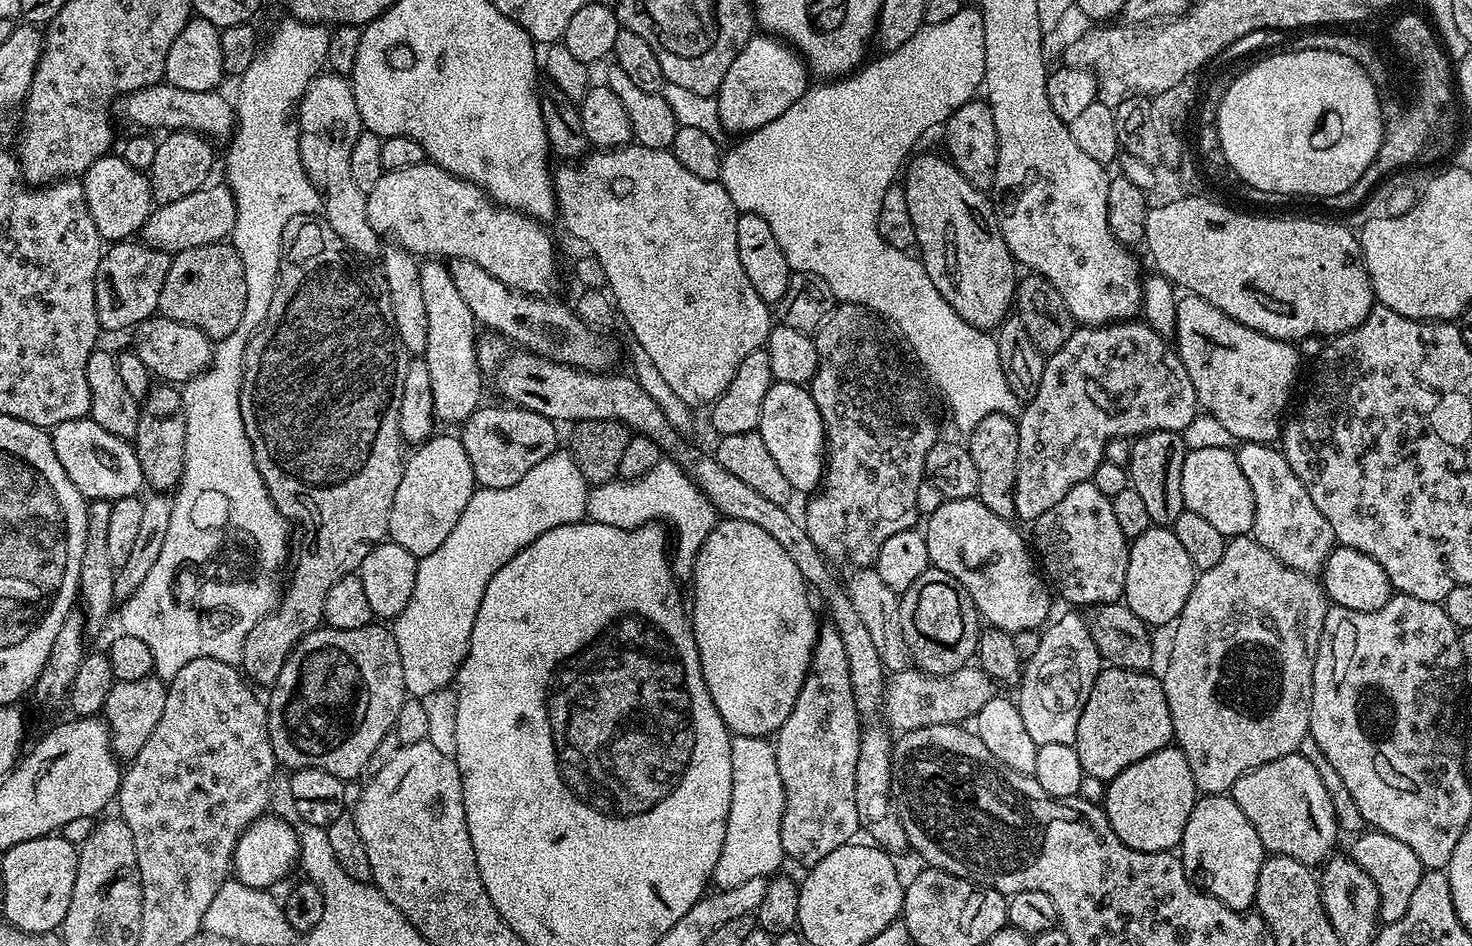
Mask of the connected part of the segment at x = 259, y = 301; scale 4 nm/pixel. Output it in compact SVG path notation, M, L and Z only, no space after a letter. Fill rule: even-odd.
M264 262L264 266L266 266L266 274L245 272L246 304L238 328L215 345L212 363L203 372L197 374L193 380L189 380L183 385L182 395L184 398L184 417L186 418L184 476L180 479L174 492L170 526L166 529L166 542L162 546L162 554L158 554L158 562L154 562L154 566L150 566L150 574L146 574L146 578L142 578L142 586L138 586L132 597L123 601L121 607L124 608L120 612L122 632L146 642L146 646L152 654L155 675L165 682L172 680L174 674L178 674L178 670L182 670L182 666L186 666L186 662L194 662L194 658L218 658L229 662L239 662L242 658L242 646L246 642L246 634L250 634L250 630L254 630L254 626L262 616L266 616L275 610L282 595L279 568L284 563L287 565L290 560L290 548L288 552L288 528L290 529L290 524L283 514L276 509L272 499L268 497L264 480L258 474L258 466L254 462L252 443L250 438L246 438L246 430L242 422L242 410L240 409L240 377L244 371L244 352L248 349L248 342L252 339L258 326L263 325L264 319L268 317L270 302L274 302L274 290L280 277L280 262Z

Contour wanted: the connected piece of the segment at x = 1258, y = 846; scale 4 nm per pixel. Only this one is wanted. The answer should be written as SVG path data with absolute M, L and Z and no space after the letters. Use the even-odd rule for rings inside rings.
M1204 794L1197 799L1193 806L1193 812L1186 822L1185 832L1181 836L1178 845L1178 855L1188 879L1198 882L1199 887L1209 892L1214 898L1221 900L1226 906L1230 906L1235 912L1249 911L1256 903L1256 887L1258 886L1258 874L1262 870L1262 862L1266 858L1262 838L1258 838L1258 830L1242 814L1242 810L1228 794Z

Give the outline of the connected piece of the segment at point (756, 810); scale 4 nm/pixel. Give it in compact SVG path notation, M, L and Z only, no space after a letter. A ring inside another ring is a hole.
M732 736L730 746L730 766L732 767L732 797L730 814L726 822L726 838L722 842L722 854L712 871L712 880L717 889L742 886L750 878L768 878L781 871L780 863L786 857L782 850L782 814L784 813L784 787L782 776L778 774L778 758L771 739L762 736Z

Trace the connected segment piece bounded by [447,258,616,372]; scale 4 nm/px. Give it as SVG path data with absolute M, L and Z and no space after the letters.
M469 260L447 261L448 273L462 294L462 302L470 306L472 318L477 325L484 324L489 333L499 334L505 340L511 340L517 348L525 348L535 356L553 360L555 364L568 364L572 368L582 368L586 372L600 372L616 352L603 340L603 335L589 328L571 307L568 308L548 296L527 296L525 292L515 292L507 288L498 278L479 268Z

